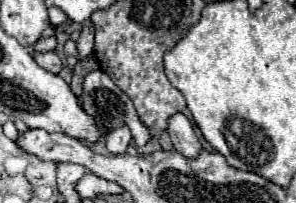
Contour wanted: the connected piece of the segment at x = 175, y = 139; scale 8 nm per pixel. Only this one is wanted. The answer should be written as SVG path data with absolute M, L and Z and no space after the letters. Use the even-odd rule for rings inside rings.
M174 113L168 119L168 135L172 139L172 145L178 153L182 153L184 157L196 157L202 151L202 145L194 133L192 123L188 121L188 117L184 113Z

